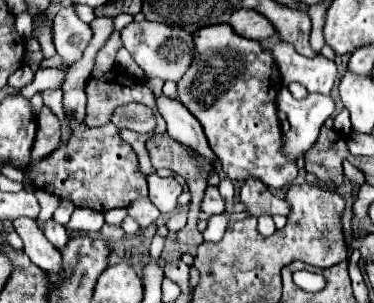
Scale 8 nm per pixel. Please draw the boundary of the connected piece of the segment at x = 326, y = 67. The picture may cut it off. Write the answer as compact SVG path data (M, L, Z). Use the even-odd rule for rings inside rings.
M280 41L274 51L274 61L282 73L284 83L298 81L302 83L310 93L330 93L336 79L338 79L338 69L336 63L316 55L312 59L302 57L294 51L292 45Z

